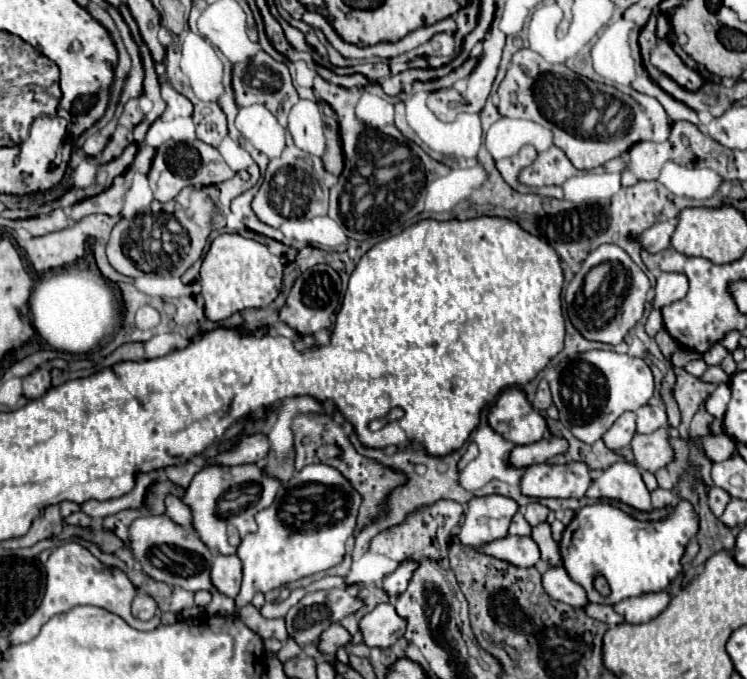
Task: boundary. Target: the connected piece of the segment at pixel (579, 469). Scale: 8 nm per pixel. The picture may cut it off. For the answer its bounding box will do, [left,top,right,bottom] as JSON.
[520,462,590,498]

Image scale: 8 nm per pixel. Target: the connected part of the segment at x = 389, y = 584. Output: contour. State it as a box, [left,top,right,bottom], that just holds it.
[382,562,414,596]

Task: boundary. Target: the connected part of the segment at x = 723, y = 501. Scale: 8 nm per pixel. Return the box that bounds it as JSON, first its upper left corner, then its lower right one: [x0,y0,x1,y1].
[708,486,730,516]

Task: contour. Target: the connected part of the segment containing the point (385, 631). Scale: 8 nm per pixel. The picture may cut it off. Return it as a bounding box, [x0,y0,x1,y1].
[358,604,406,648]

